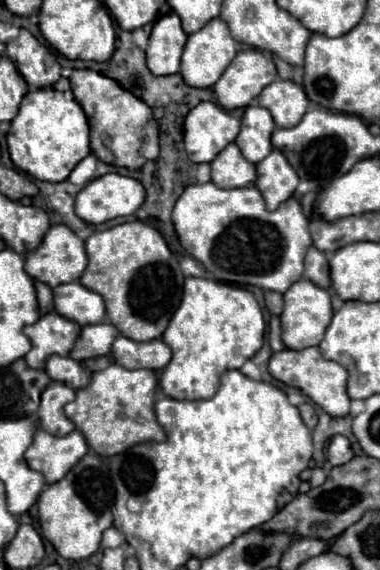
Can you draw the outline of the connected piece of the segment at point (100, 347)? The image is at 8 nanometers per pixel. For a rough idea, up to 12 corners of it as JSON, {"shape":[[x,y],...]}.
{"shape":[[84,326],[70,356],[78,362],[110,354],[118,330]]}

